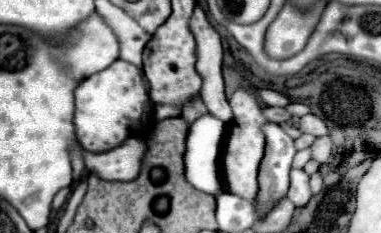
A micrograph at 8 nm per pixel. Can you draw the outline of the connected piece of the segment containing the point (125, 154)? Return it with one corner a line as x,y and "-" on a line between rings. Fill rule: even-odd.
126,140
120,148
110,156
86,154
84,162
90,172
100,176
102,180
134,180
140,172
140,162
146,152
146,144
142,140

